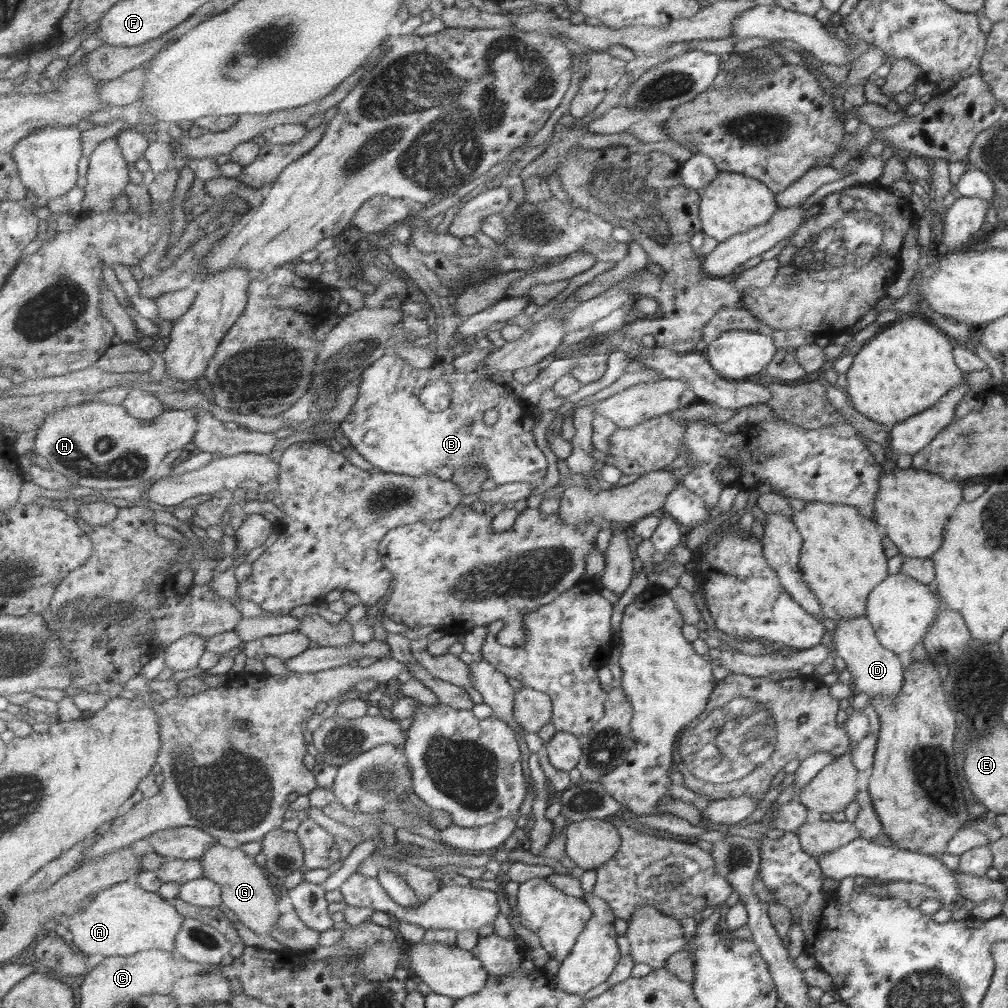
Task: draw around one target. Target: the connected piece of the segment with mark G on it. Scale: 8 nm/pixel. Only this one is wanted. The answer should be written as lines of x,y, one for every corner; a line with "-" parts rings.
215,843
211,845
202,856
202,865
204,868
202,876
209,880
214,880
222,886
223,903
234,912
238,920
251,931
258,935
270,934
276,927
280,916
283,914
279,912
279,898
277,891
271,887
269,878
265,876
263,867
259,867
255,863
255,858
247,856
241,848
228,848
223,843

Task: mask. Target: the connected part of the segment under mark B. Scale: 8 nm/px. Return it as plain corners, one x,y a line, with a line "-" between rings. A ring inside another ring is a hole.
389,352
383,355
379,360
376,360
363,374
360,376
361,382
359,385
359,398
357,402
353,405
351,409
351,414
349,417
345,419
343,423
340,424
340,428
342,429
342,433
344,436
350,441
350,444
356,450
358,454
364,457
377,471
383,471
385,473
397,473
397,474
408,474
408,475
424,475
433,473
435,469
438,469
442,466
453,467
454,470
462,467
463,465
470,465
471,463
477,463
478,465
483,465
488,468
490,478
496,483
498,486
502,484
509,483
531,483
536,487
541,486
543,482
545,482
545,476
547,476
547,468
549,468
549,462
547,462
547,458
545,458
545,454
539,450
539,446
537,446
537,442
535,442
535,436
533,436
533,428
535,428
535,413
537,409
535,406
527,406
522,404
523,400
521,395
515,394
515,390
508,385
504,384
496,384
493,381
487,379
484,381
482,376
477,373
477,371
473,371
472,373
459,373
455,372
453,377
451,378
452,388
454,390
454,397
452,399
451,406
441,413
433,413
427,410
427,407
421,402
420,394
422,390
425,388
425,385
432,380
429,378
429,374
431,374
431,368
418,369
417,367
411,366
408,360
405,358
401,358
401,356
-
491,408
496,409
496,411
500,414
499,420
492,426
487,426
485,424
485,412
487,410
491,410

